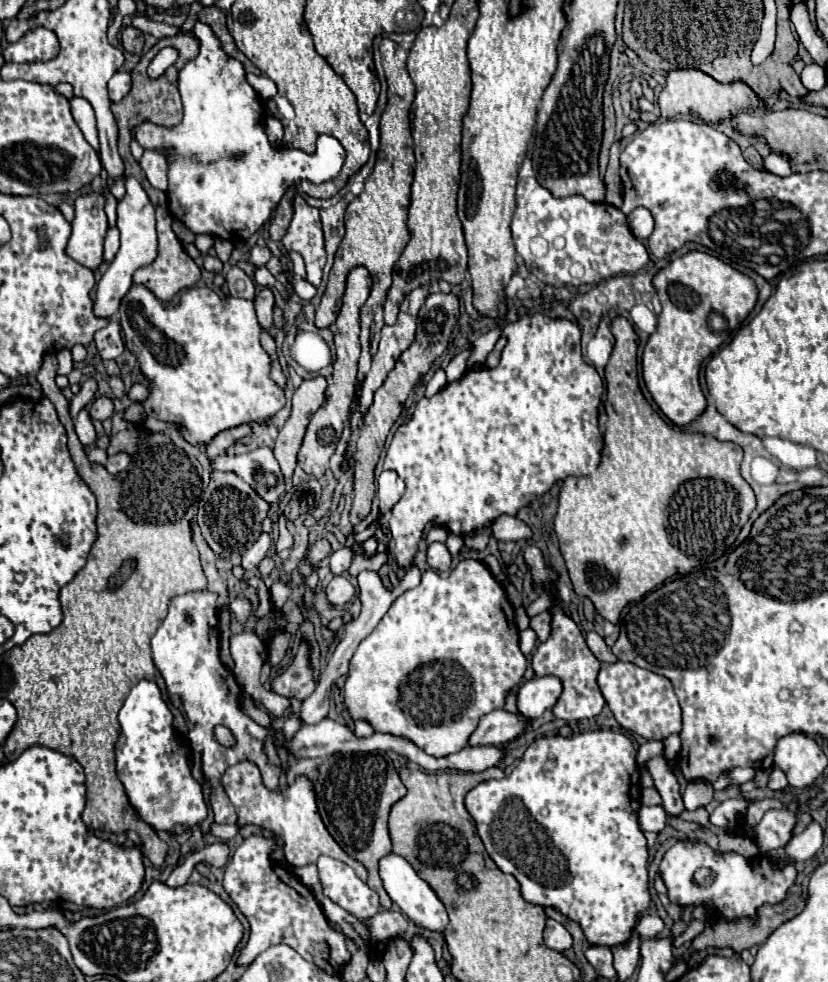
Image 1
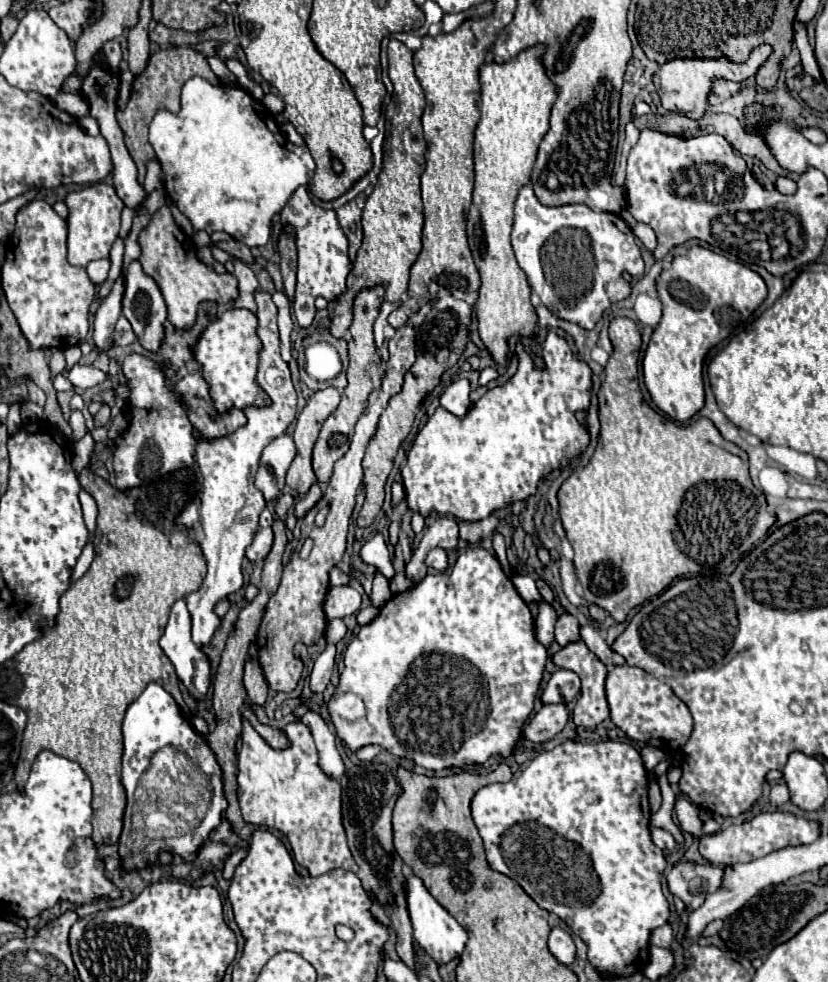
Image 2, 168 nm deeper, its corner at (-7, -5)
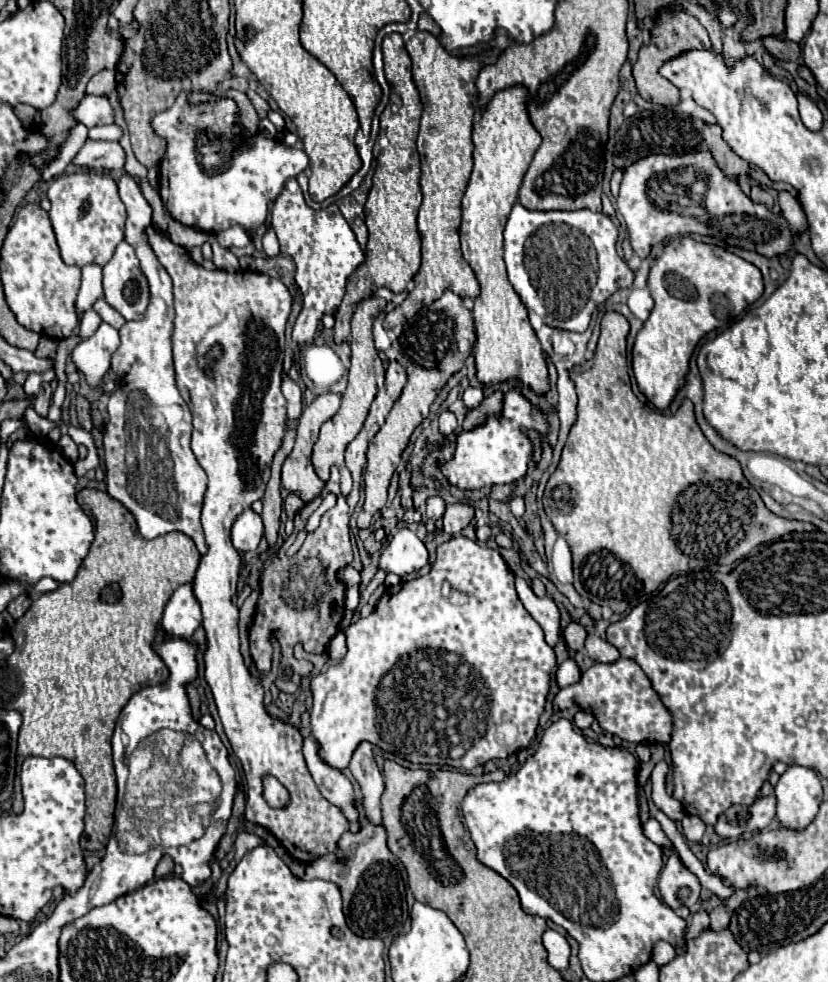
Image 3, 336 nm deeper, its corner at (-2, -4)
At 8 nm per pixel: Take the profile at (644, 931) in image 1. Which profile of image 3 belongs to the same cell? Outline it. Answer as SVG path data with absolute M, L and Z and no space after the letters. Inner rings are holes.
M658 942L652 950L652 960L658 964L658 966L664 966L668 964L672 958L676 956L676 950L668 944L668 942Z

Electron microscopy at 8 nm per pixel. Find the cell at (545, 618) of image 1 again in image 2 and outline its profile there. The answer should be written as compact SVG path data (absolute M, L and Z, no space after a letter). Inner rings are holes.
M563 613L557 619L557 625L555 625L555 641L563 647L563 645L567 645L569 641L575 641L575 639L579 639L579 623L573 615Z

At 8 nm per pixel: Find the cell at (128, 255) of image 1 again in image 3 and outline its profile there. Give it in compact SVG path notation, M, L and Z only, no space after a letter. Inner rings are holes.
M102 322L100 328L94 332L94 336L82 340L72 350L72 362L76 364L78 372L84 376L86 384L90 388L100 388L104 382L104 376L110 370L110 358L114 350L118 348L118 330L110 324Z

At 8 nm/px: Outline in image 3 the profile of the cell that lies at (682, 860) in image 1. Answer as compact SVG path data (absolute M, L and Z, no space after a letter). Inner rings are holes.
M670 854L660 872L660 896L672 908L688 906L692 908L700 898L700 880L680 862L676 854Z

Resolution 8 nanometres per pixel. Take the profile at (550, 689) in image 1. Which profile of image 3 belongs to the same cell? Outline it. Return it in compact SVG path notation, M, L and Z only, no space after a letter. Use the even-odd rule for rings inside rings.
M568 658L568 660L564 660L560 666L558 666L558 672L556 672L556 680L558 680L558 684L564 688L564 686L570 686L570 684L576 684L578 680L580 680L580 676L582 676L582 670L580 670L580 666L576 664L576 660L572 660L572 658Z

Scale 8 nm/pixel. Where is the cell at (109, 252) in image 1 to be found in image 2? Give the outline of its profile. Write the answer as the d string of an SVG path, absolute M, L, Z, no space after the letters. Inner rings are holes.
M97 259L95 263L87 265L87 275L95 285L99 285L99 283L103 283L107 279L109 267L111 267L111 259Z

